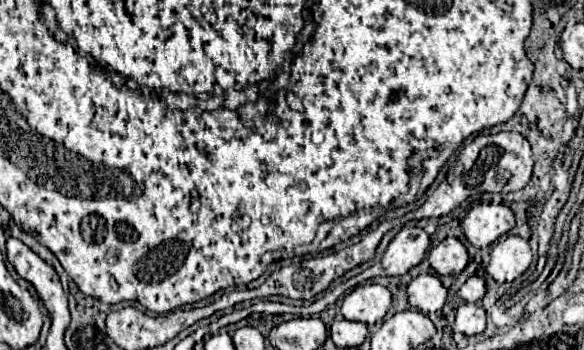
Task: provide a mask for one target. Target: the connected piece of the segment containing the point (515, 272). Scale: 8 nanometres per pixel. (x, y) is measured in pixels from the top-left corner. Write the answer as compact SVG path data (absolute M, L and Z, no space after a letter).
M520 236L502 238L490 252L490 264L486 268L488 275L496 282L512 282L524 274L532 262L530 246Z

